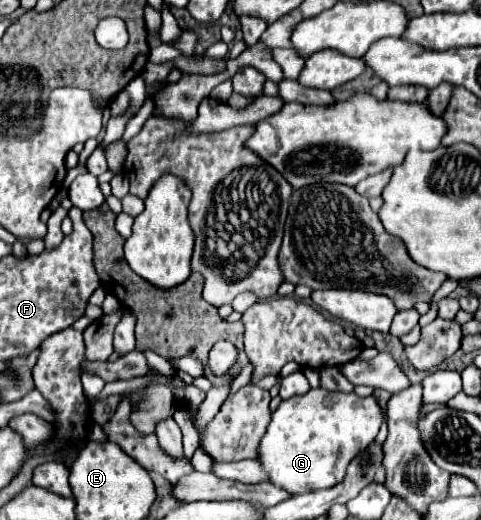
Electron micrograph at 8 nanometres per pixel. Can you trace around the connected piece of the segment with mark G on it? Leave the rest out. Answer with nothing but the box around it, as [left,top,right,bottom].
[257,389,383,495]

